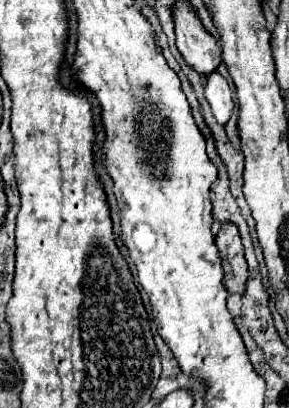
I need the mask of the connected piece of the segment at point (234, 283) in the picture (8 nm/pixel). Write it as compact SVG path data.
M223 224L217 234L217 248L223 260L225 286L231 294L243 294L247 282L247 262L243 256L243 244L233 224Z

